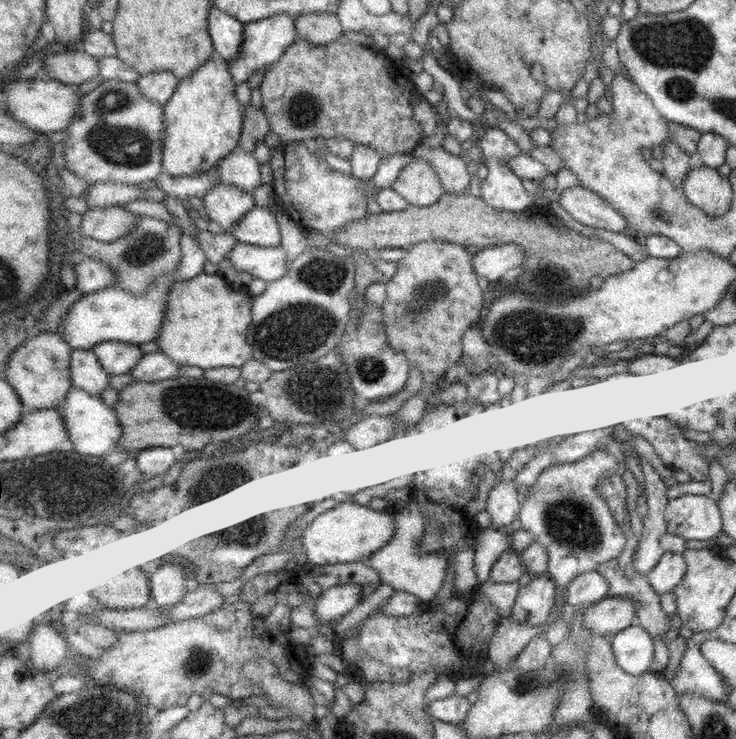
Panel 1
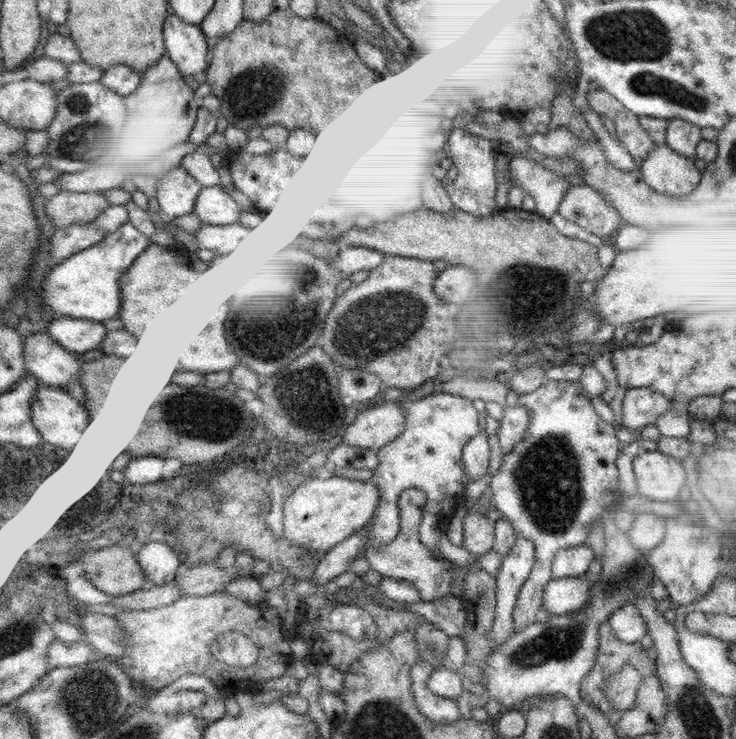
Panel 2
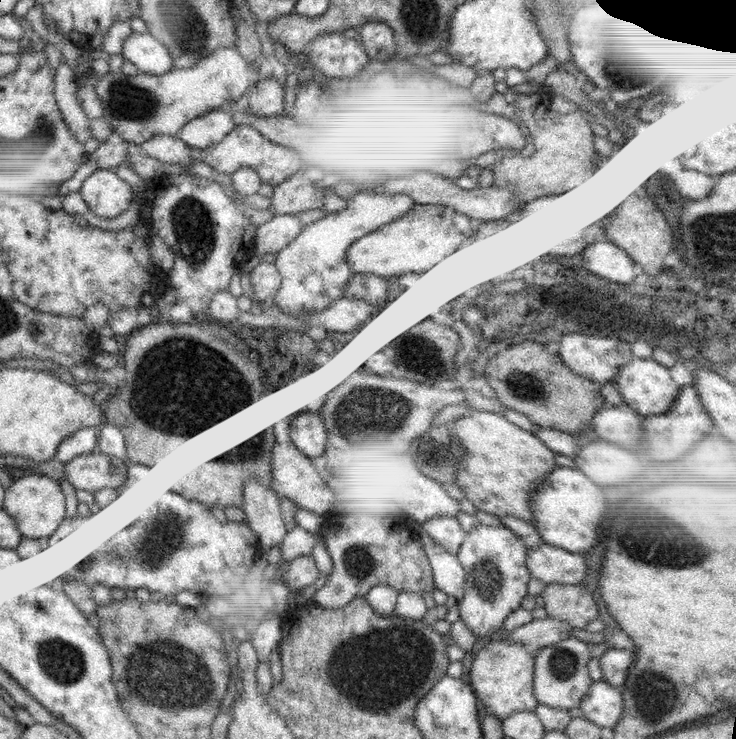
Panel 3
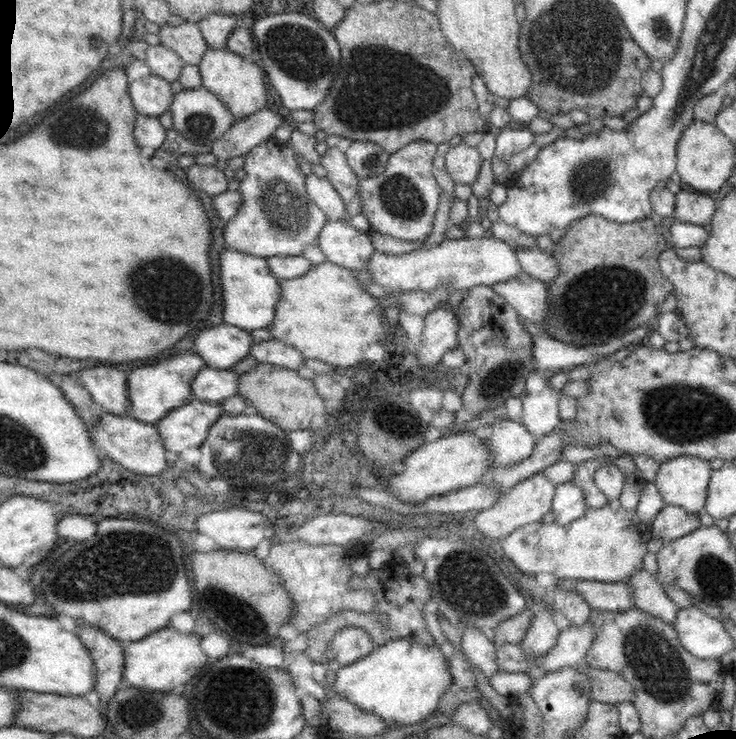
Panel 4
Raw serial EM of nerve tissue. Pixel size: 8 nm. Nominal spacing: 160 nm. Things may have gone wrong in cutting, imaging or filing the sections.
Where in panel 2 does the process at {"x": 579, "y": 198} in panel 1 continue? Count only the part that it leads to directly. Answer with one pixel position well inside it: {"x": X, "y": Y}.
{"x": 581, "y": 205}

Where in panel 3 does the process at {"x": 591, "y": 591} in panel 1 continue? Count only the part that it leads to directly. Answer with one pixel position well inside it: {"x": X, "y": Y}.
{"x": 208, "y": 131}

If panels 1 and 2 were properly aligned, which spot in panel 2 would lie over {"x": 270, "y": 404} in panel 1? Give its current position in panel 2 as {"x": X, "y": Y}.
{"x": 248, "y": 413}

